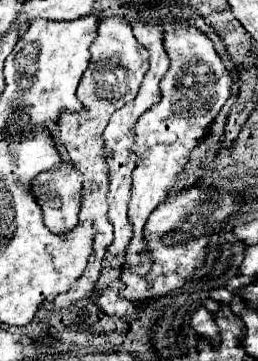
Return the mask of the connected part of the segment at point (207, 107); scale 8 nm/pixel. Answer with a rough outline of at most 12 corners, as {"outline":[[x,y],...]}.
{"outline":[[166,24],[162,100],[138,118],[126,260],[228,100],[210,38]]}

